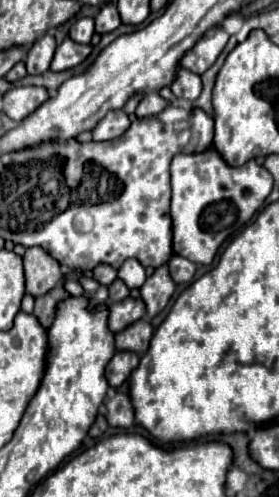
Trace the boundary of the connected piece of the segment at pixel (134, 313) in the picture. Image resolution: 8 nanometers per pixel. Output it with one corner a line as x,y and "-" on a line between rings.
127,297
119,303
111,303
109,305
109,329
113,333
123,331
127,325
135,323
137,319
141,319
145,315
145,303
143,299
133,299

